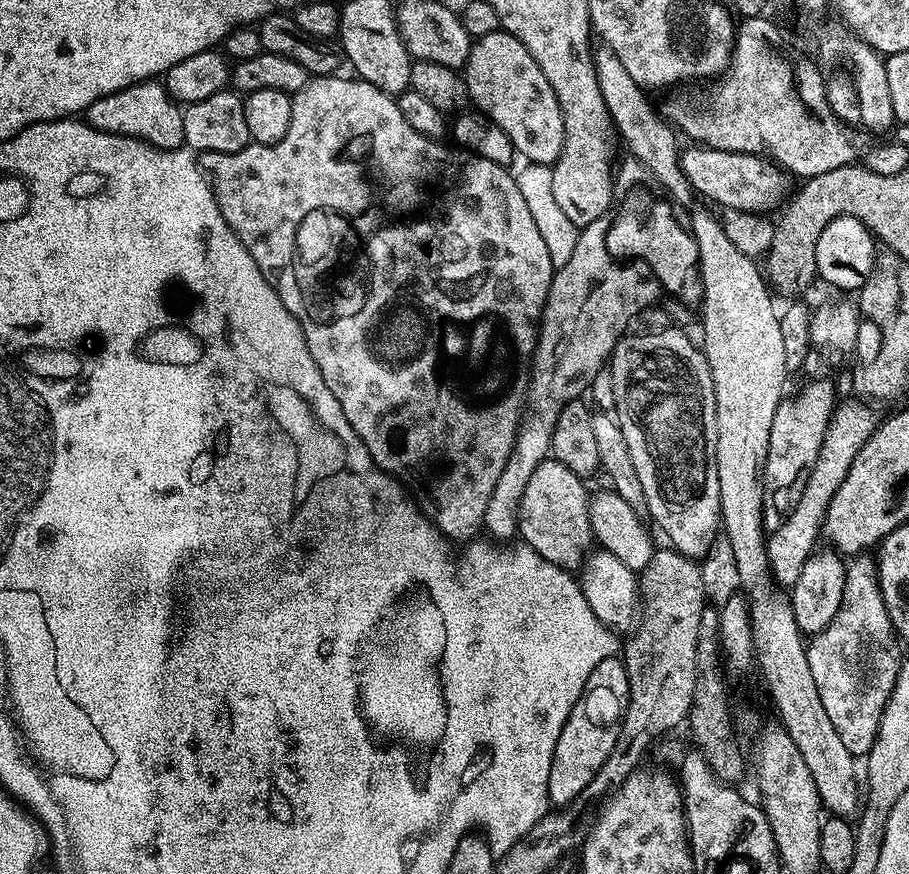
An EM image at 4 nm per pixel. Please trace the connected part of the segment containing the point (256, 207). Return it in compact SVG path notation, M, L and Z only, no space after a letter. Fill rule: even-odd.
M344 74L311 77L308 84L292 96L290 130L286 130L286 138L282 138L282 142L249 142L237 152L199 153L200 171L212 186L212 198L218 202L218 210L222 210L221 217L226 218L230 230L234 230L262 274L272 283L273 290L278 298L282 298L286 310L290 310L290 314L294 314L296 321L304 328L306 346L310 346L310 354L314 362L318 362L318 370L322 370L322 378L326 386L330 386L330 394L338 398L338 406L342 406L346 422L354 426L354 434L362 438L373 462L405 485L413 484L413 488L410 488L411 499L436 525L437 532L452 542L468 542L475 537L472 535L476 531L481 531L490 494L494 494L494 486L510 458L516 432L520 429L520 418L526 407L528 382L532 375L532 358L536 355L538 321L544 314L554 269L545 239L541 237L537 223L530 215L530 206L526 206L522 190L518 190L516 185L515 175L511 171L508 173L509 169L505 165L471 154L456 157L450 149L443 148L443 143L418 134L418 130L414 130L414 126L402 118L399 103L387 92L378 90L378 86L365 80L351 79L347 80ZM312 208L340 208L340 212L348 212L348 216L352 216L349 224L354 228L358 250L341 248L338 244L328 248L328 252L320 258L294 260L290 264L293 232L298 231L304 216L308 216ZM372 222L378 226L378 230L382 230L382 234L378 232L378 238L364 242L366 238L362 238L360 232L368 236L368 226L372 226Z

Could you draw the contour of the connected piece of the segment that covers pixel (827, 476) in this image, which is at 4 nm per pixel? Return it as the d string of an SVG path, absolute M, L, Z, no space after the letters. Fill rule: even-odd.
M848 398L843 402L837 403L836 411L832 413L832 420L828 423L828 429L822 442L822 450L818 454L818 462L814 462L814 470L806 482L806 490L798 502L798 506L788 517L786 528L792 532L804 532L808 540L812 540L822 532L824 523L824 511L834 498L838 486L846 478L858 450L874 434L878 423L878 416L871 412L869 405L859 398ZM845 402L845 404L844 404Z

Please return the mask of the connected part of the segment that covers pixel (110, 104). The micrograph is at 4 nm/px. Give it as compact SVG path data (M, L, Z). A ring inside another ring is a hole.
M156 78L140 80L114 94L98 98L84 109L82 116L92 128L119 136L133 136L136 140L145 140L155 148L185 147L184 114L181 105L172 99L167 88Z

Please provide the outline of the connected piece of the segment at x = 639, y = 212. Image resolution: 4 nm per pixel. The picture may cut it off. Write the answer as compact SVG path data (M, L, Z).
M631 158L625 160L625 164L615 173L614 188L617 193L628 193L616 212L616 221L610 224L611 243L615 247L617 244L626 255L641 260L636 262L651 273L665 293L679 294L682 282L694 275L700 263L696 239L686 227L685 221L683 224L662 201L648 197L649 181L645 179L646 173L642 165Z

